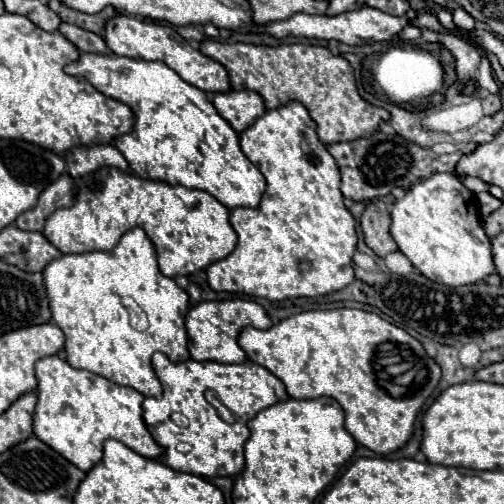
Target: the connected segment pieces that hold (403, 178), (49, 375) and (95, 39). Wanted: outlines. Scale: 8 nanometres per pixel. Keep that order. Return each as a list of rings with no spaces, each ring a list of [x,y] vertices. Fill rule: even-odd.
[[[379,130],[379,134],[371,138],[359,138],[353,142],[339,142],[333,146],[327,146],[329,154],[337,160],[337,166],[341,170],[341,192],[349,200],[381,198],[381,196],[387,196],[393,186],[401,186],[407,190],[415,180],[435,174],[435,158],[437,158],[437,172],[449,172],[457,176],[455,164],[463,154],[473,152],[475,148],[477,144],[469,142],[469,144],[463,144],[463,148],[457,150],[455,154],[439,156],[429,148],[421,148],[415,142],[403,142],[401,136],[383,132],[383,130]]]
[[[47,356],[35,364],[39,402],[33,414],[35,436],[71,460],[83,472],[89,472],[103,458],[103,442],[113,438],[145,458],[159,458],[163,448],[153,440],[143,420],[143,394],[133,388],[113,384],[103,376],[73,368],[61,356]]]
[[[61,24],[61,34],[65,38],[69,38],[81,52],[95,52],[95,54],[111,54],[111,50],[107,48],[105,40],[89,30],[83,30],[79,26],[73,24]]]

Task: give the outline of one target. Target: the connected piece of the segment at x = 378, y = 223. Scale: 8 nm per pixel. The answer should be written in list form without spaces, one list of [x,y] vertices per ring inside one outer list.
[[[373,200],[361,216],[361,228],[365,234],[365,244],[377,256],[387,256],[389,252],[397,250],[397,244],[391,238],[389,226],[391,226],[391,214],[387,204],[381,200]]]

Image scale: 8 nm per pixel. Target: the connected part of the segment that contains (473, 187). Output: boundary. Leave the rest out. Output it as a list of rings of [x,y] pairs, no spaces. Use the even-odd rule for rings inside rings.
[[[459,176],[461,180],[463,180],[463,184],[471,190],[471,192],[483,192],[483,190],[487,190],[489,188],[489,184],[487,182],[483,182],[483,180],[479,180],[479,178],[471,178],[471,176]]]

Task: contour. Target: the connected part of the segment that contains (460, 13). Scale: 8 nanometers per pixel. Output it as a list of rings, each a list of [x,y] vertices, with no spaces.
[[[463,8],[453,10],[453,22],[455,22],[455,26],[459,26],[463,30],[473,30],[475,28],[475,20]]]

